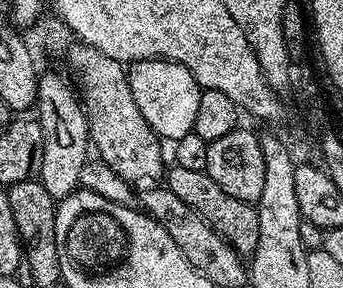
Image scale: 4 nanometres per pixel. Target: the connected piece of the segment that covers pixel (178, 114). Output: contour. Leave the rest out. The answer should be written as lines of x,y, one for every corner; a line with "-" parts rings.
158,59
134,62
127,69
127,82
133,91
133,99
137,102
137,111
141,111
141,115
145,115
145,123
149,123
149,127
160,139
174,143
193,132
201,90
195,76
181,63

